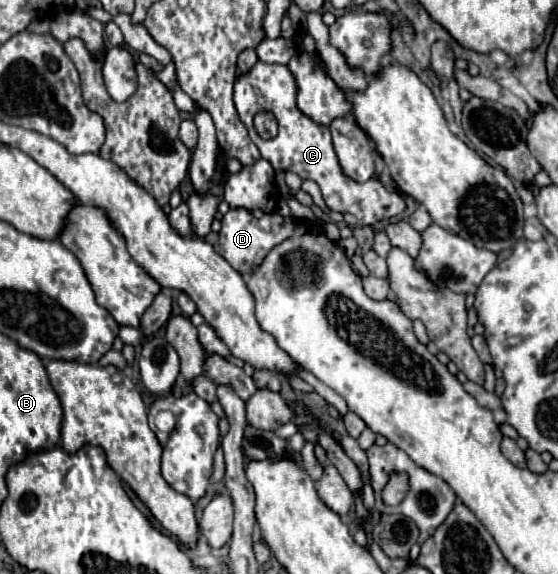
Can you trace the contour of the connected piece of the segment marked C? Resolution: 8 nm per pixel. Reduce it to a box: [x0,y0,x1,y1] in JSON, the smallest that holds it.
[235,62,405,226]

